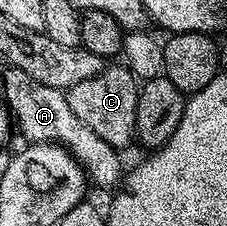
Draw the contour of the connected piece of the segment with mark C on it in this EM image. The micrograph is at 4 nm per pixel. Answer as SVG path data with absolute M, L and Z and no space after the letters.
M125 66L119 68L103 67L99 76L88 78L84 82L76 82L76 86L65 89L68 106L72 106L72 114L92 130L92 134L100 134L108 146L125 150L136 140L136 104L138 102L139 81Z

